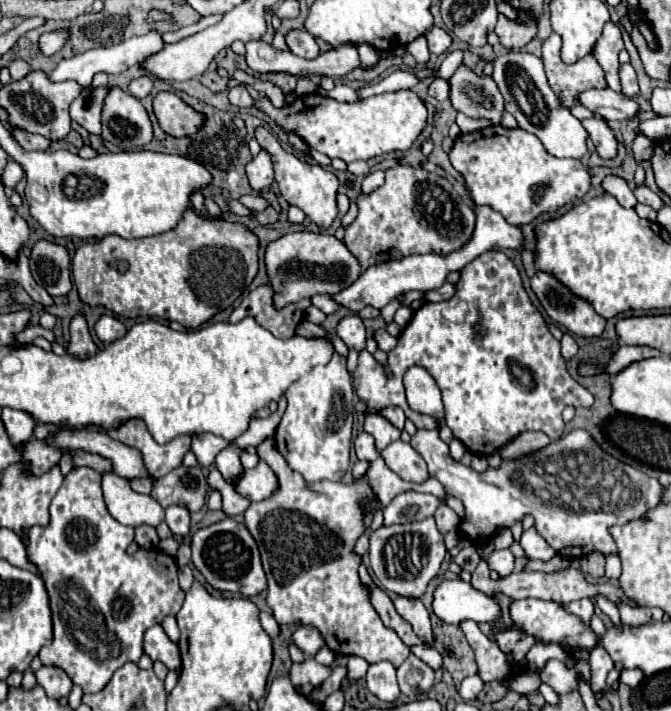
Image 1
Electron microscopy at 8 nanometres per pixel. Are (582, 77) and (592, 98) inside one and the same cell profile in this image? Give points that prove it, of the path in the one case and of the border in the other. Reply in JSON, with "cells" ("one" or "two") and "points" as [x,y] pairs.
{"cells":"two","points":[[578,104],[577,100],[575,99],[575,95],[577,93],[592,88],[605,89],[605,87],[608,86]]}

